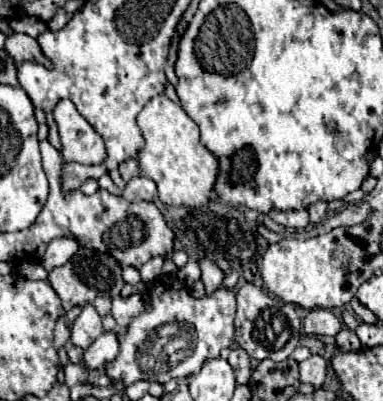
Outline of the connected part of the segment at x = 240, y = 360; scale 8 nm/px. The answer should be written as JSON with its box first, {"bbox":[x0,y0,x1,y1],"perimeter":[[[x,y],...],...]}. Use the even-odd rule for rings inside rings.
{"bbox":[229,348,251,384],"perimeter":[[[241,348],[231,350],[229,364],[235,370],[237,384],[249,384],[249,378],[251,378],[251,362],[249,362],[249,356],[245,354],[245,350],[241,350]]]}

